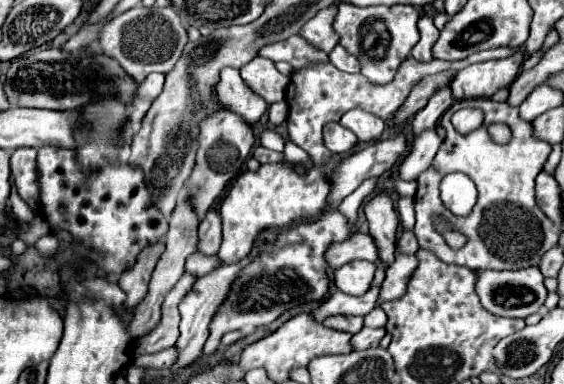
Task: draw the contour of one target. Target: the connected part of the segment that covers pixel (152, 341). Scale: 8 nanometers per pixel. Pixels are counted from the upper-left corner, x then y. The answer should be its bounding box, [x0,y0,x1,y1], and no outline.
[134,273,198,353]

